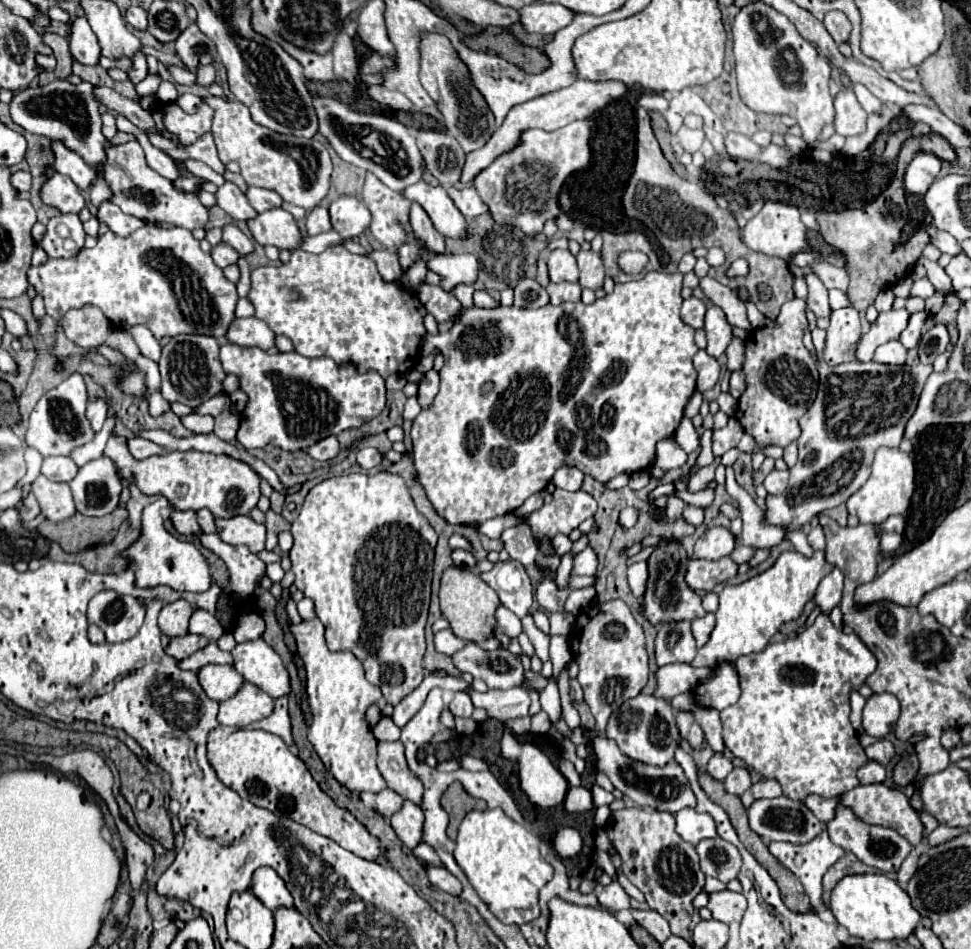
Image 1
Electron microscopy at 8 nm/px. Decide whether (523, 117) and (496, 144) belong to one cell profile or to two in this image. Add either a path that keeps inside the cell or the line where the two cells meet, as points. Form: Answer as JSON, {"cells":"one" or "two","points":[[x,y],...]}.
{"cells":"one","points":[[509,130]]}

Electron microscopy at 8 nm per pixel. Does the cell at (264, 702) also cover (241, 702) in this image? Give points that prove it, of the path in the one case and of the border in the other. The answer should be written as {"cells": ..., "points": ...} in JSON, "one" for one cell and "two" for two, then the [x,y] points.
{"cells":"one","points":[[253,701]]}

